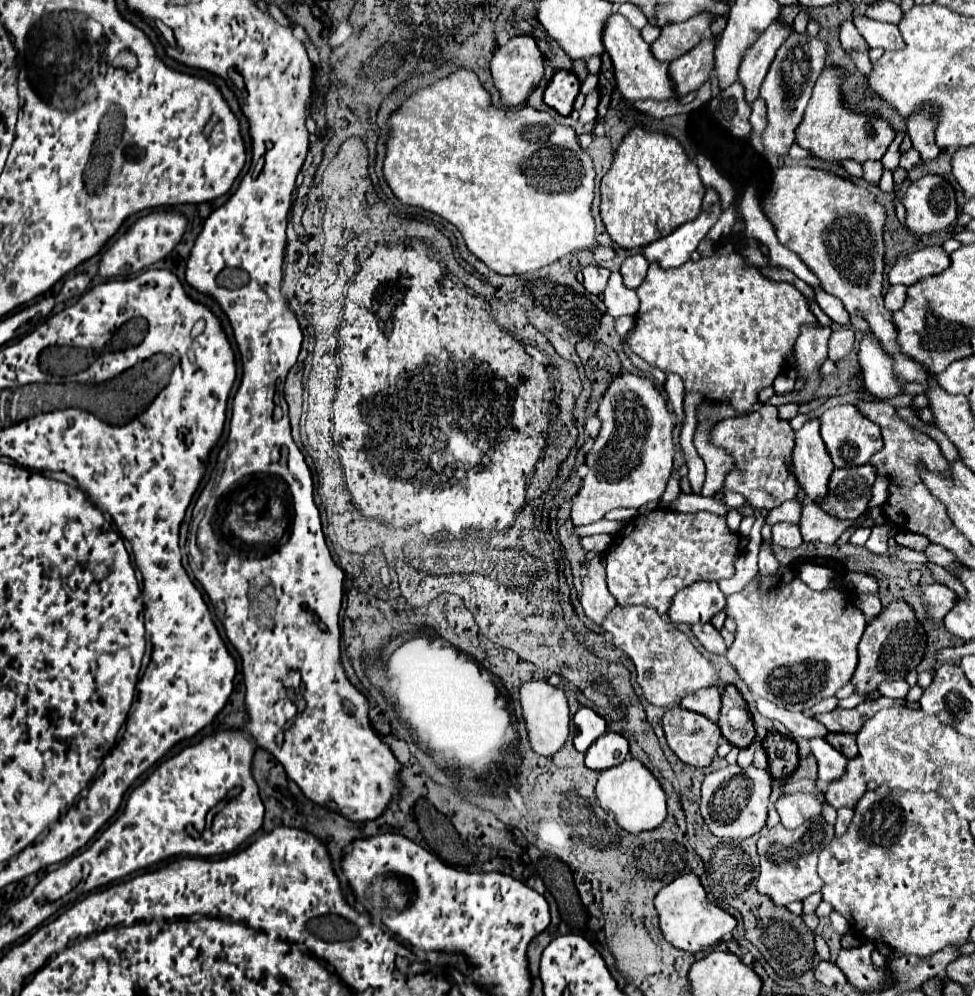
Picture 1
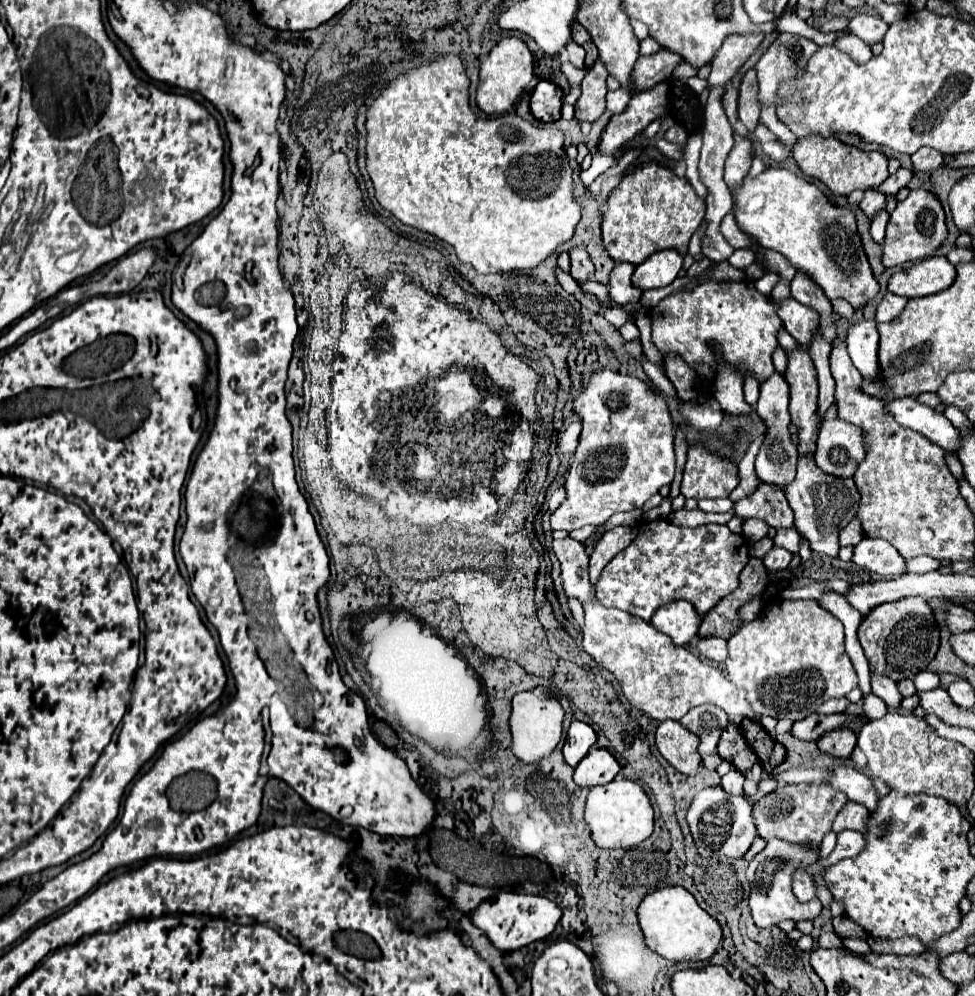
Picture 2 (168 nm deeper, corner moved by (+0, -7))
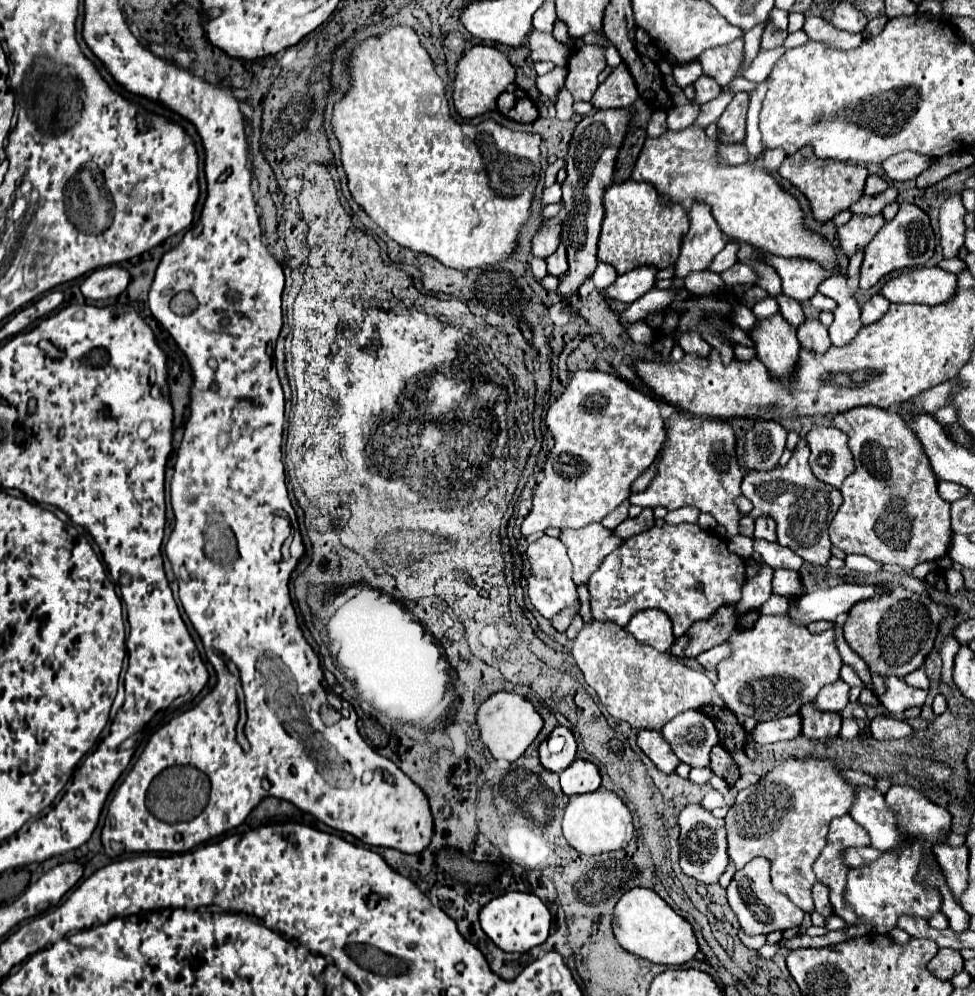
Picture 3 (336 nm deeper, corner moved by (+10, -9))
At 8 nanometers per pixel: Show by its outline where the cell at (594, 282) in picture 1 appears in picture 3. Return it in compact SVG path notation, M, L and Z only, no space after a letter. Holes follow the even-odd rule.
M560 245L548 259L546 259L546 263L548 263L548 273L550 275L556 275L556 277L560 277L560 275L564 275L566 271L568 271L568 259L566 259L566 247L564 245Z

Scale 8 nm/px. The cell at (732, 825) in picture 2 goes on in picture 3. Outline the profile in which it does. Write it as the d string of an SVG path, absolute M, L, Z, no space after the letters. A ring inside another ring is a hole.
M686 805L680 813L680 867L686 875L702 881L716 883L728 865L728 841L724 819L716 819L702 805Z

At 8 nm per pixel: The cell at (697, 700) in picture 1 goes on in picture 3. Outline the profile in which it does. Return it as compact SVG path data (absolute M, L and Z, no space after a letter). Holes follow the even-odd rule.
M684 711L676 715L664 725L662 735L678 759L692 767L708 767L710 749L720 741L714 721L704 711Z

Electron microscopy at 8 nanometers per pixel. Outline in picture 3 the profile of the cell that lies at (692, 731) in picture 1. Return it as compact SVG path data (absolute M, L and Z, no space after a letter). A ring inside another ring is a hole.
M642 729L638 733L638 747L652 759L652 763L662 771L662 773L674 773L674 769L680 765L680 759L672 755L672 747L664 743L664 737L660 731L654 729Z

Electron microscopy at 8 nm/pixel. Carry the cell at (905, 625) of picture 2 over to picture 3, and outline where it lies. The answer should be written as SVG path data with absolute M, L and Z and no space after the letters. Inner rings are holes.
M892 587L890 595L872 597L856 603L844 623L844 639L850 649L864 659L870 673L888 677L906 677L922 667L926 655L934 647L934 639L948 609L936 605L930 597L912 593L904 587Z

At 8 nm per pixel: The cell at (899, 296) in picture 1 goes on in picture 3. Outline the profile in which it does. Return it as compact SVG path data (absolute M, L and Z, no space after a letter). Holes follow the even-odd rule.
M874 295L864 307L862 307L862 323L864 325L870 325L870 323L876 323L890 307L890 301L884 299L882 295Z

